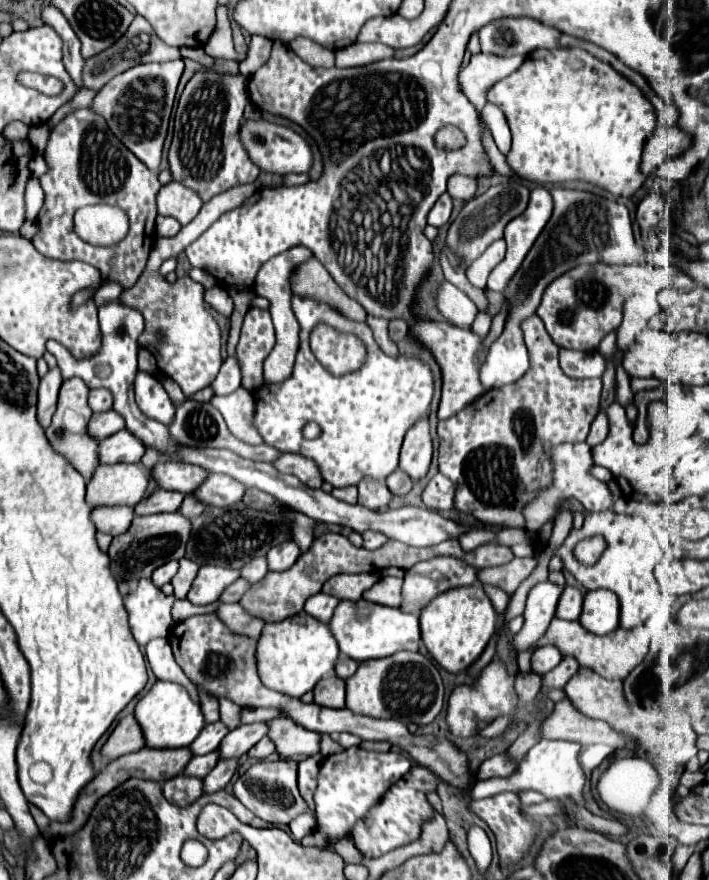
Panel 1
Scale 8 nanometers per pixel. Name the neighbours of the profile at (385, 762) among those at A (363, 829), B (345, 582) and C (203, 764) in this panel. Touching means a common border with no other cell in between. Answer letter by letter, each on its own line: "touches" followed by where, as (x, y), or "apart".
A: touches (379, 800)
B: apart
C: apart

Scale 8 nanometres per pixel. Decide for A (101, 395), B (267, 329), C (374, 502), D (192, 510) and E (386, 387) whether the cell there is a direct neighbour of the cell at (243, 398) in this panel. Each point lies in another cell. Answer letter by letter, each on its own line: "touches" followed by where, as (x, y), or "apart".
A: apart
B: touches (246, 389)
C: apart
D: apart
E: touches (254, 417)

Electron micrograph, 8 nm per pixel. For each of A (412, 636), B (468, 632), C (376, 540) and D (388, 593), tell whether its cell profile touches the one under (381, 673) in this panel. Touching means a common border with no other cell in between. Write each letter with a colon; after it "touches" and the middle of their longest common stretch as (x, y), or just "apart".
A: touches (388, 655)
B: touches (434, 662)
C: apart
D: apart

